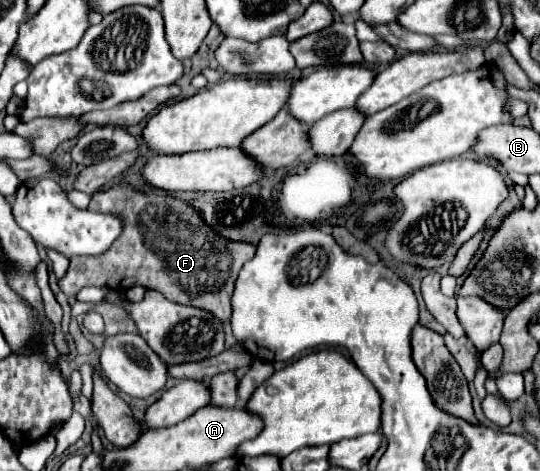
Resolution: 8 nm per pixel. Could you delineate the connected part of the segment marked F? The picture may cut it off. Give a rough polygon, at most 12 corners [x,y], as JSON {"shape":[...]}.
{"shape":[[137,151],[93,163],[73,187],[123,231],[71,257],[61,291],[141,285],[231,319],[255,245],[213,235],[157,189],[99,191]]}

